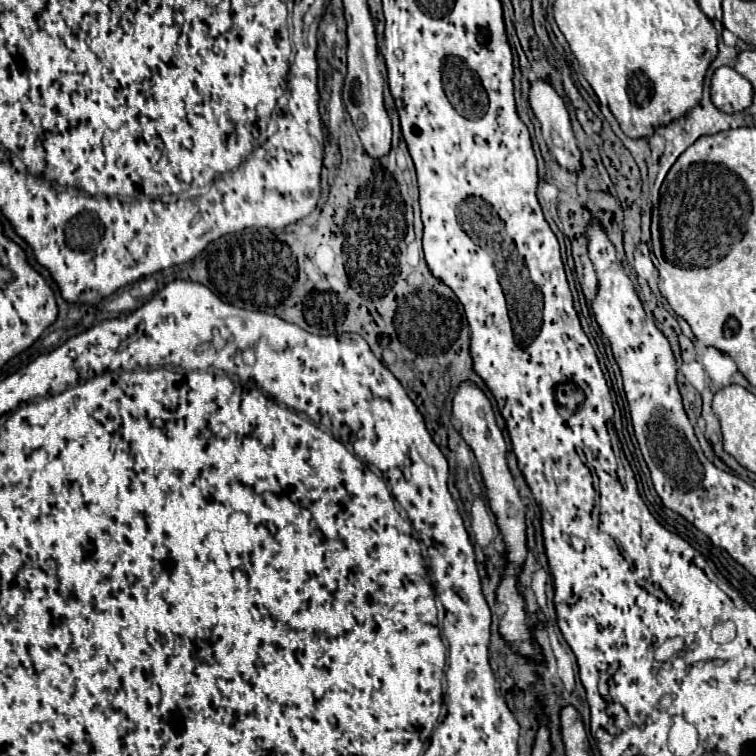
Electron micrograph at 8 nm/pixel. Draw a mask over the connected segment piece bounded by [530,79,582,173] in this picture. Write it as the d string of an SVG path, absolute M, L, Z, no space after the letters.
M536 79L530 87L530 105L542 125L544 141L558 165L578 173L582 169L582 157L570 129L570 117L562 97L552 89L550 83Z

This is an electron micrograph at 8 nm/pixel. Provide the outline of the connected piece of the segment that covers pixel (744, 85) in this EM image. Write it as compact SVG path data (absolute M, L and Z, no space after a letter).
M720 67L712 75L710 95L712 95L712 103L716 105L716 109L724 113L736 113L752 105L754 89L750 81L746 81L732 67Z

